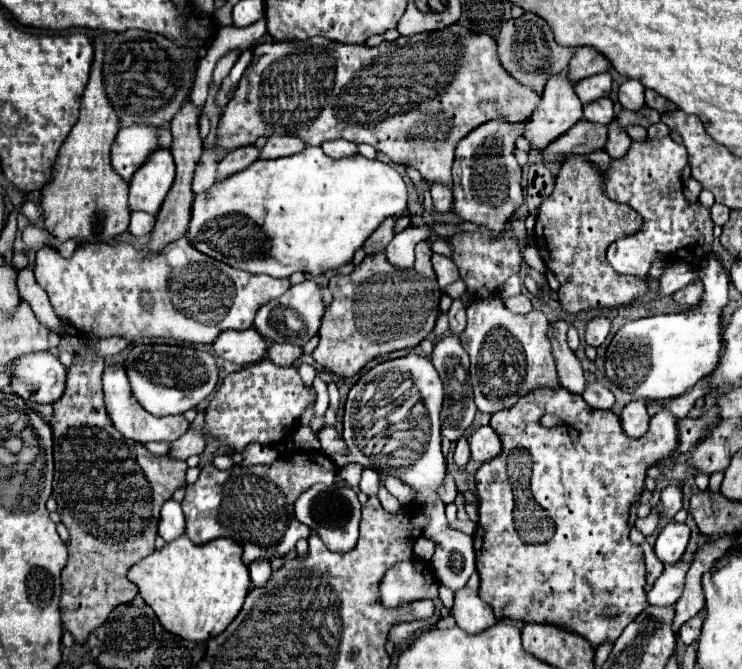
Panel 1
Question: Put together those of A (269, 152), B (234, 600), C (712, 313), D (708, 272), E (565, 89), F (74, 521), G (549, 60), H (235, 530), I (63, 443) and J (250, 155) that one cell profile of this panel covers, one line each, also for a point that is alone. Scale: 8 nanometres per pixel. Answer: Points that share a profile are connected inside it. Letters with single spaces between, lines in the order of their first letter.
A
B
C D
E
F I
G
H
J

